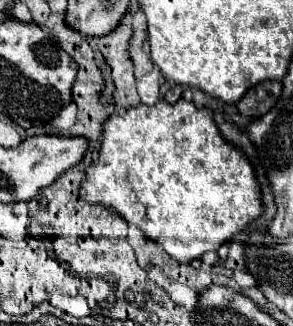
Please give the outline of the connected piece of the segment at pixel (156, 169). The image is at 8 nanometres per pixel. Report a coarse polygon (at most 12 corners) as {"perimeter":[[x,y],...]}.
{"perimeter":[[209,109],[103,123],[81,199],[181,263],[263,211]]}

